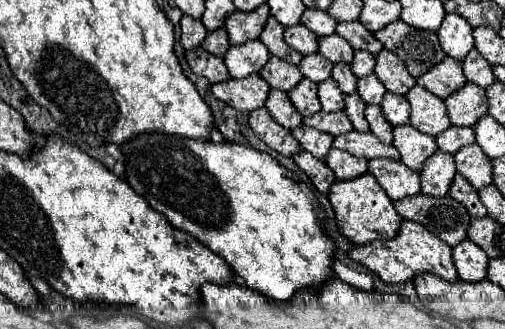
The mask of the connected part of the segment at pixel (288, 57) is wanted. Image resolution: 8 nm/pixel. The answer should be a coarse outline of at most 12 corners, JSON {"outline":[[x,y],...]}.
{"outline":[[276,18],[268,22],[260,40],[272,52],[296,66],[298,54],[284,42],[284,26]]}

